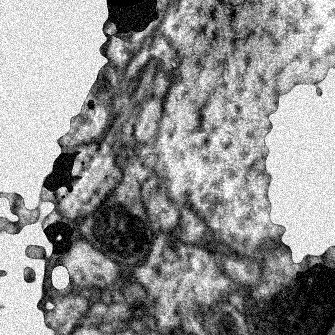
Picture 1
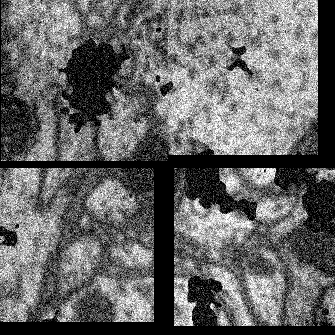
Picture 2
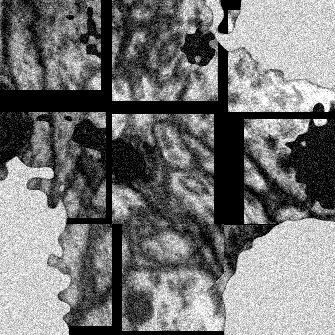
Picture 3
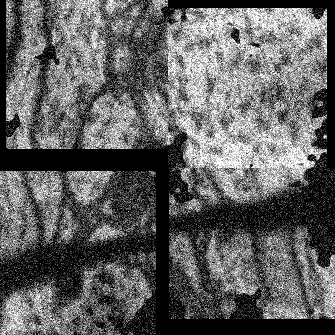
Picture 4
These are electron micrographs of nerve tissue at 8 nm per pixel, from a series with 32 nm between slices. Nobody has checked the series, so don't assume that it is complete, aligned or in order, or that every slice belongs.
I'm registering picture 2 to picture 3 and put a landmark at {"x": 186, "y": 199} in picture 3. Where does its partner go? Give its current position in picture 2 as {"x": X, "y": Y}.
{"x": 190, "y": 218}

